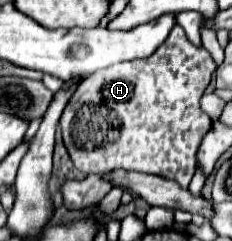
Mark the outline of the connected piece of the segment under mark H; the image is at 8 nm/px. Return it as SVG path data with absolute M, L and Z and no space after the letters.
M174 24L166 42L152 56L126 64L114 64L84 78L82 84L78 84L78 90L70 96L60 118L64 144L74 166L84 174L98 176L120 168L138 170L176 180L182 188L188 188L194 174L194 154L212 126L210 116L200 108L200 98L208 88L214 70L216 62L208 50L194 46L186 38L182 26Z

